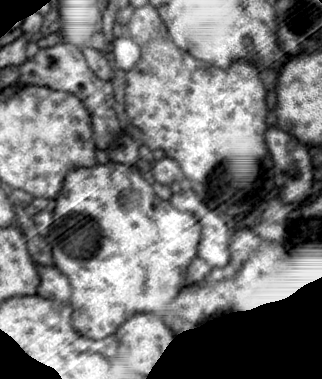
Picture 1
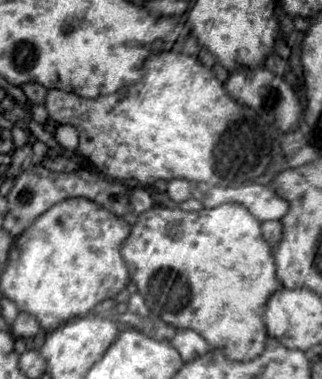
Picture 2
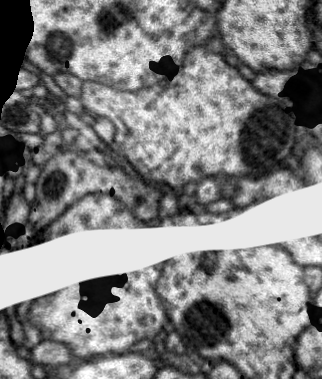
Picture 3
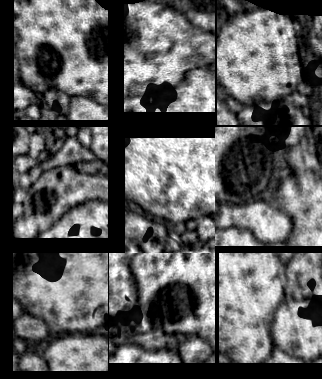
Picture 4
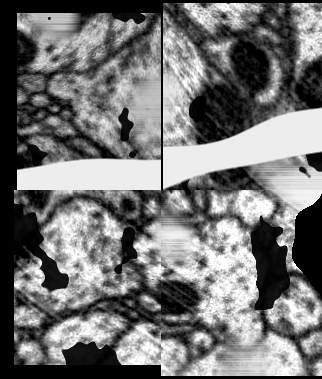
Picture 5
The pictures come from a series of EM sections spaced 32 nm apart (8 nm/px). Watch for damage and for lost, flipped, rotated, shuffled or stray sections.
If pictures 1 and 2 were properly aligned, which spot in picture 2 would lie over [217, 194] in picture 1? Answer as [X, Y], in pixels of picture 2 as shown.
[232, 172]

